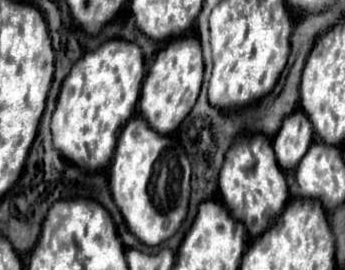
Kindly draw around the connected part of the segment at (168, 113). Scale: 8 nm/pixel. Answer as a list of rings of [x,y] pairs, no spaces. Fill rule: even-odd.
[[[195,37],[171,39],[157,53],[143,81],[143,91],[139,101],[141,117],[159,135],[171,135],[181,125],[185,115],[189,115],[189,111],[193,109],[197,95],[201,91],[201,83],[203,83],[203,55],[199,41]]]

